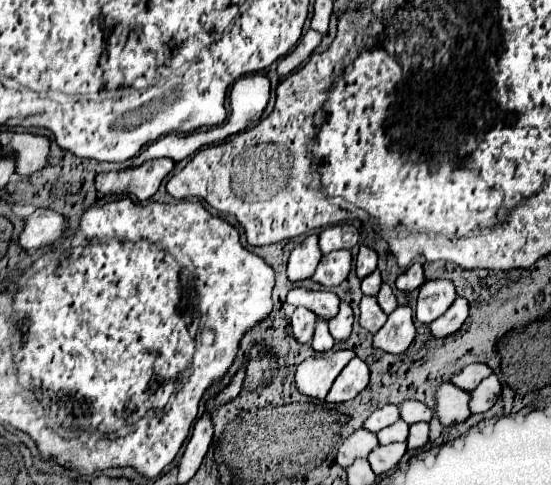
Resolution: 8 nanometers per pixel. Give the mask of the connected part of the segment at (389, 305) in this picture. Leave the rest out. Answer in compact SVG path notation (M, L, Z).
M383 283L381 291L377 295L377 301L379 301L379 307L383 309L383 313L387 313L387 315L397 307L397 299L395 299L395 295L387 283Z

